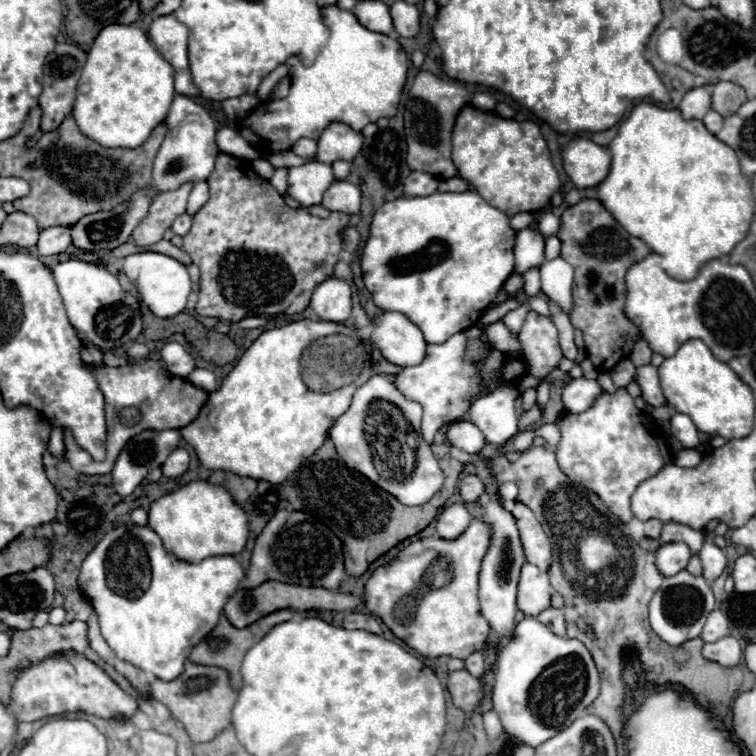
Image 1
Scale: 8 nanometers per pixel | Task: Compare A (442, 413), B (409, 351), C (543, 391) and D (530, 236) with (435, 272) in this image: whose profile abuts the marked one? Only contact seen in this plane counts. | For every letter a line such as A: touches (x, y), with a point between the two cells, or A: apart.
A: touches (447, 340)
B: touches (409, 321)
C: apart
D: touches (513, 252)

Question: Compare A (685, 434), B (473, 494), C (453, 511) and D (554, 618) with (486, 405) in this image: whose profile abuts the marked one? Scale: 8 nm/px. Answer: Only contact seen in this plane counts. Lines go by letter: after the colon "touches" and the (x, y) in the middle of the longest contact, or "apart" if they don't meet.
A: apart
B: apart
C: apart
D: apart

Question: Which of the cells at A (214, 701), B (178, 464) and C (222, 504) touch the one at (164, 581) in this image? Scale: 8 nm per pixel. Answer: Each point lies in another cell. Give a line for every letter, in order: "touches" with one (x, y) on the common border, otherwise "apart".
A: touches (172, 679)
B: apart
C: touches (177, 556)

